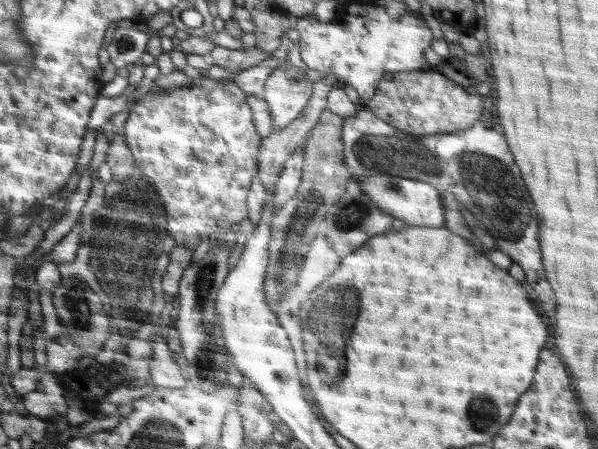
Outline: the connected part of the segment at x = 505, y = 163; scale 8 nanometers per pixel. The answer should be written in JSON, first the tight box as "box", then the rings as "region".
{"box":[341,106,556,310],"region":[[[358,106],[357,111],[348,118],[344,118],[343,131],[341,132],[345,165],[352,178],[367,177],[372,175],[388,175],[392,177],[406,177],[407,179],[420,180],[454,194],[459,202],[465,220],[480,220],[488,232],[492,232],[496,249],[508,254],[514,264],[518,264],[526,272],[526,284],[538,296],[544,310],[556,308],[556,298],[552,294],[550,284],[546,282],[545,268],[542,262],[542,253],[539,241],[539,218],[533,200],[528,196],[528,190],[522,182],[520,169],[515,163],[509,146],[462,146],[462,131],[454,134],[438,134],[432,136],[414,136],[406,134],[390,122],[382,120],[370,112],[365,106]]]}

